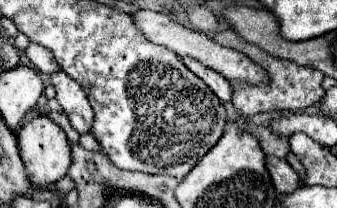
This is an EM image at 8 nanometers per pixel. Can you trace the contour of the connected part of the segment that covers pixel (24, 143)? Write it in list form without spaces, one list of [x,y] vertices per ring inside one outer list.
[[[40,116],[32,122],[28,122],[20,132],[18,132],[18,146],[20,146],[20,158],[26,168],[26,176],[36,192],[46,190],[50,184],[60,180],[68,166],[70,166],[70,146],[64,130],[52,122],[48,116]]]

